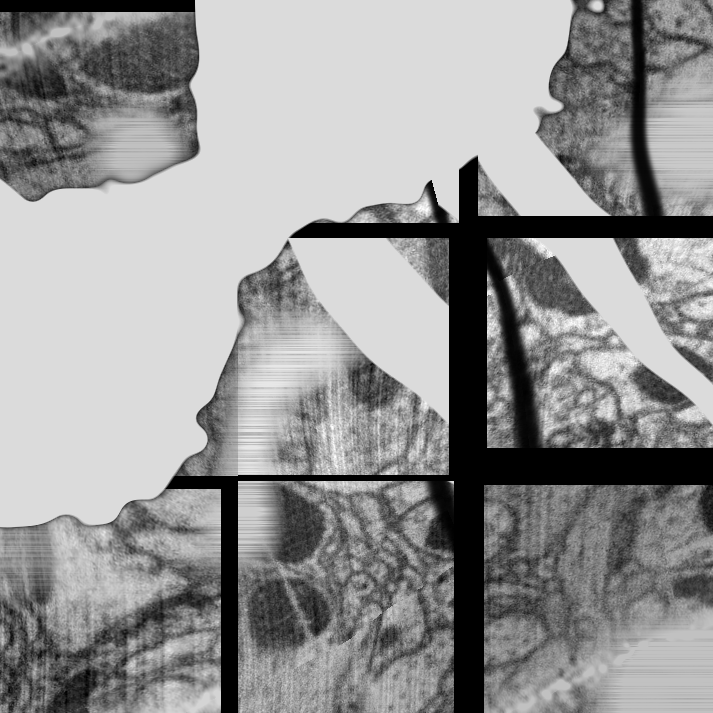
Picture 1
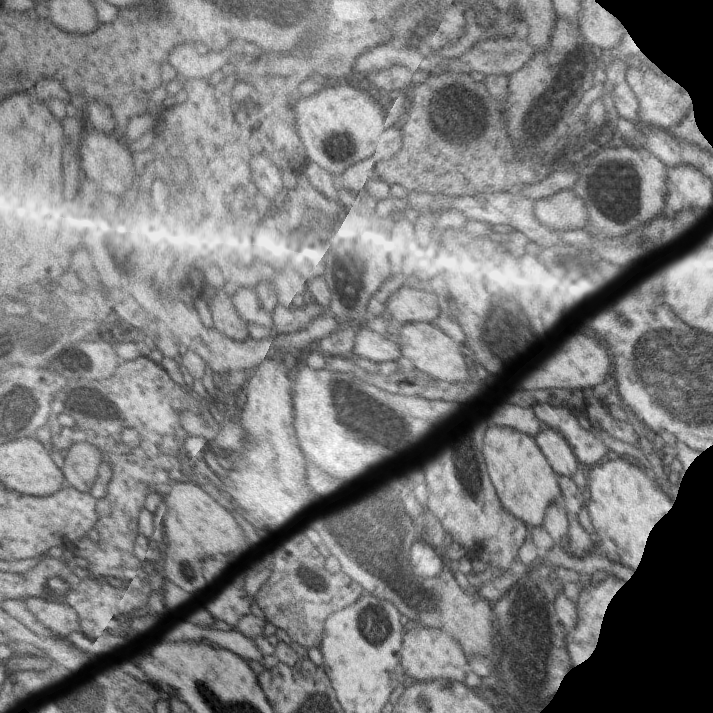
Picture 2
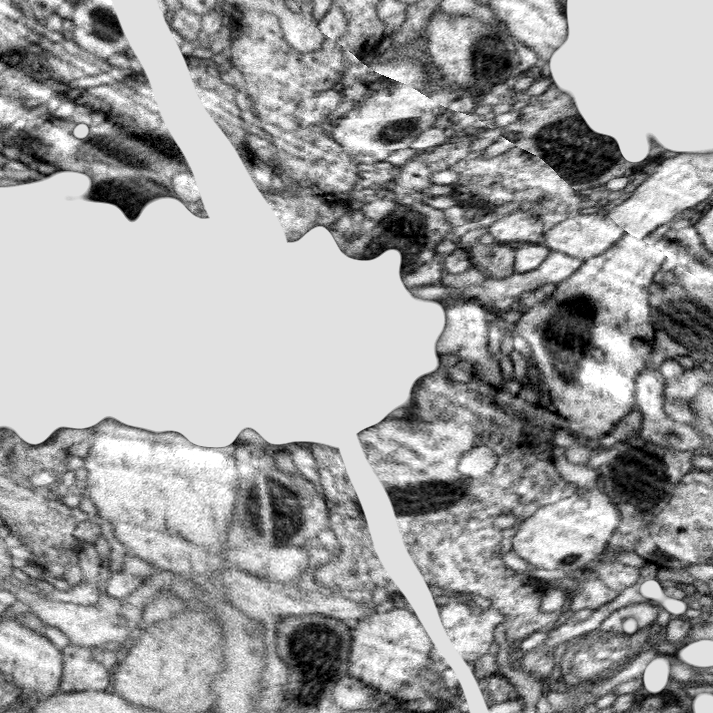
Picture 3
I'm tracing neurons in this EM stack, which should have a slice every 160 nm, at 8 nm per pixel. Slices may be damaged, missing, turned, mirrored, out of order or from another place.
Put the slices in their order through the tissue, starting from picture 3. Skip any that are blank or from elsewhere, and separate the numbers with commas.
3, 2, 1

